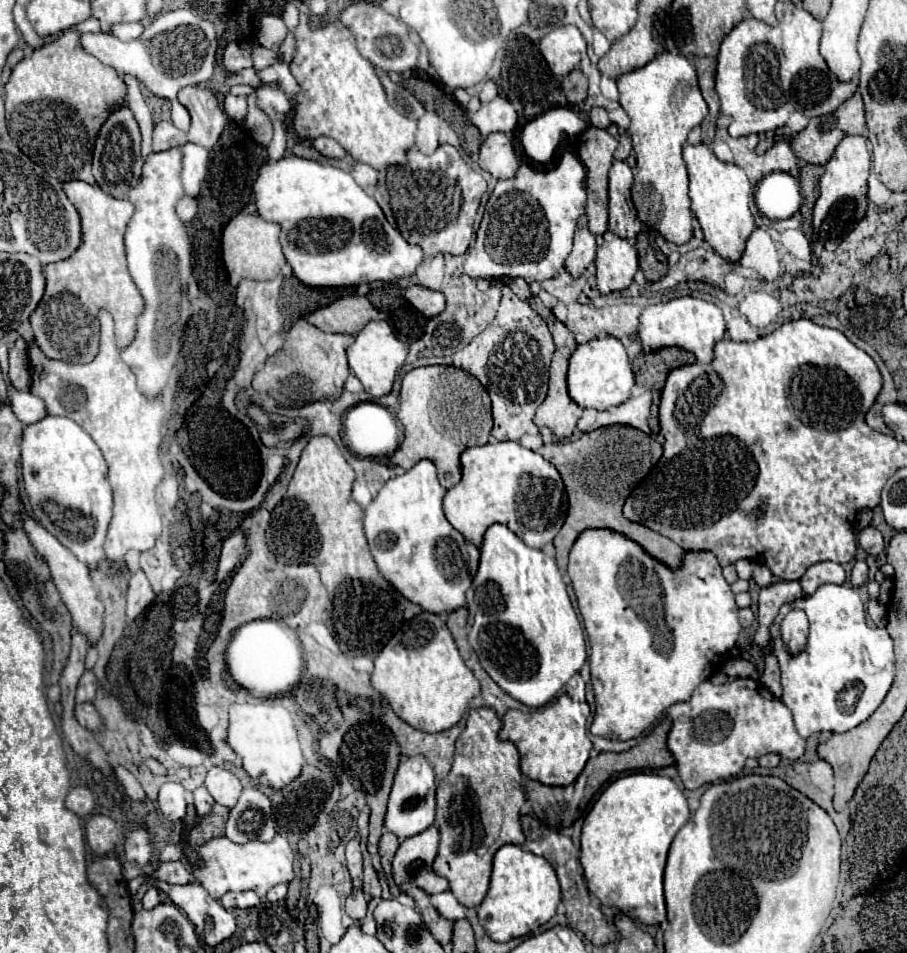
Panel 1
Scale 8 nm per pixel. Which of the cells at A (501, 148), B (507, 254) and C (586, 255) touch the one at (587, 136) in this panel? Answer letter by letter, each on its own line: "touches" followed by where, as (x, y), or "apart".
A: apart
B: touches (584, 181)
C: touches (589, 228)

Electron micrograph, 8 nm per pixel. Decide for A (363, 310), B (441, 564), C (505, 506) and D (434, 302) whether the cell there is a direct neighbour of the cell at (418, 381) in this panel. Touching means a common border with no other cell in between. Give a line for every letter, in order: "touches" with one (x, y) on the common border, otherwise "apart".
A: apart
B: touches (436, 471)
C: touches (460, 463)
D: apart

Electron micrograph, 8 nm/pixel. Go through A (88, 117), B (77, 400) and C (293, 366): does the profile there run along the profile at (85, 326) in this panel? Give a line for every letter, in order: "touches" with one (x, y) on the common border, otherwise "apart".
A: touches (80, 180)
B: touches (99, 342)
C: apart

